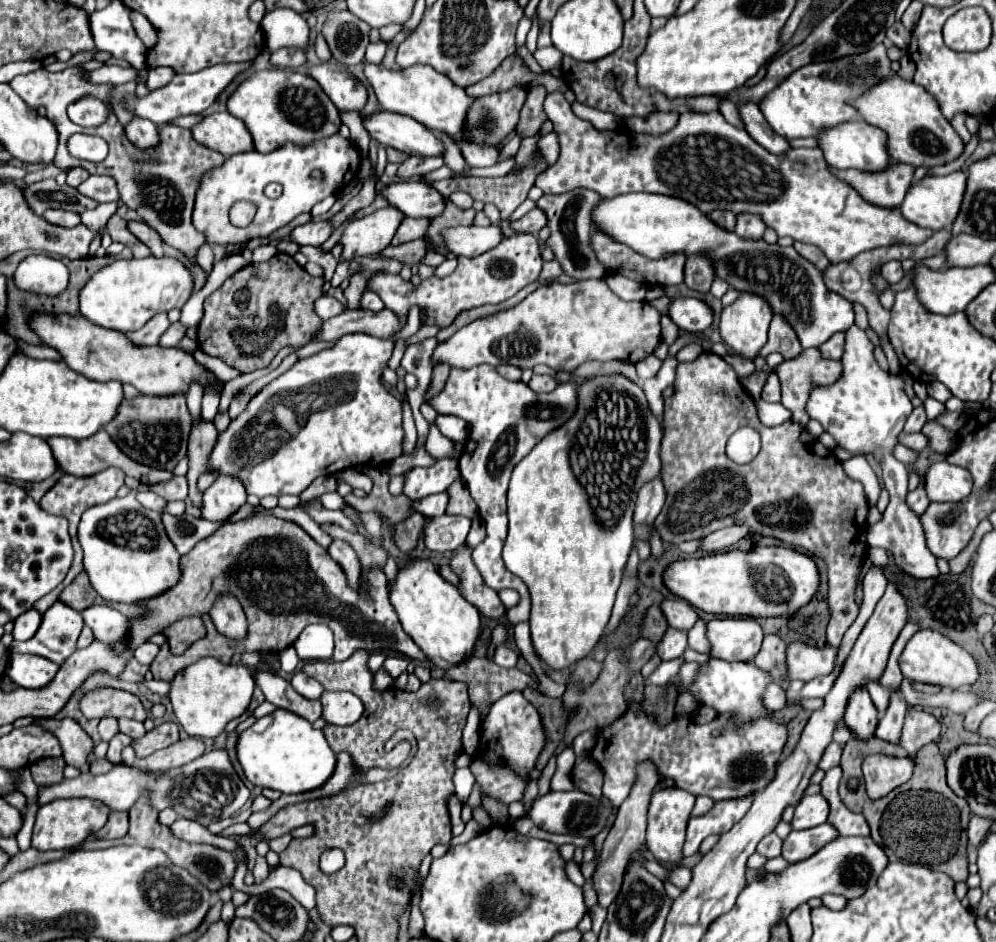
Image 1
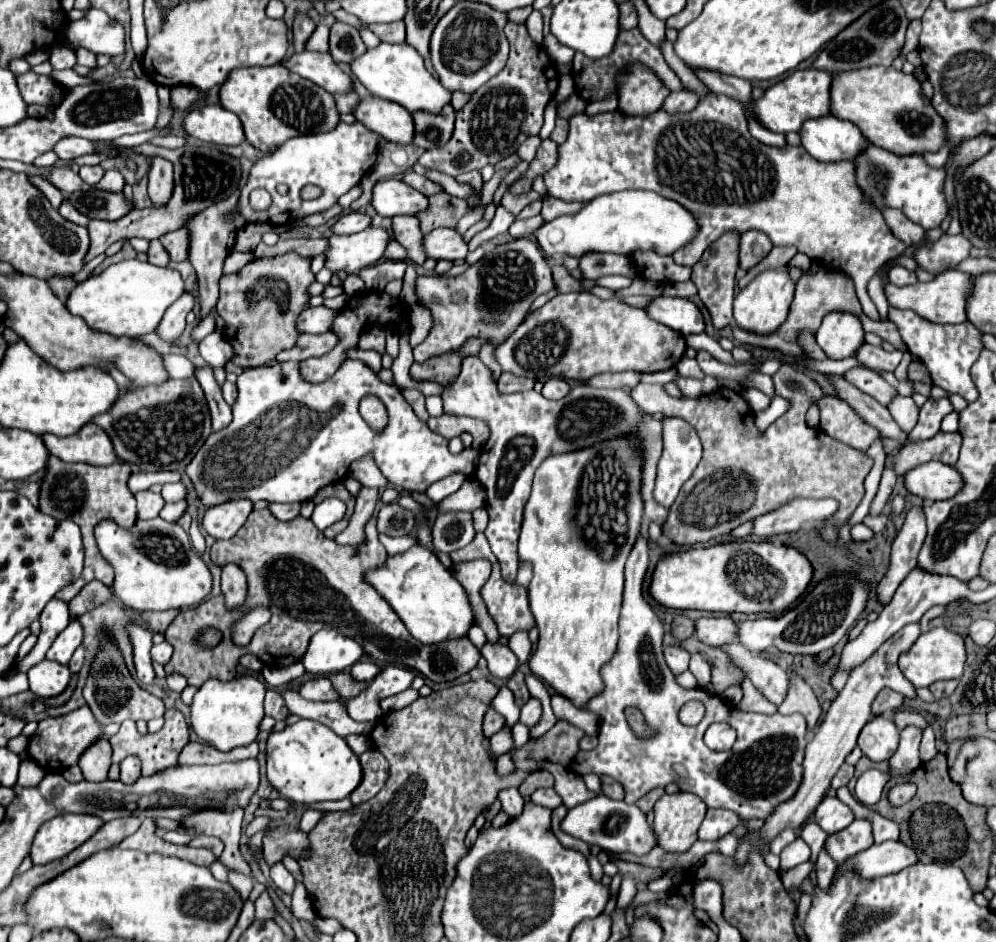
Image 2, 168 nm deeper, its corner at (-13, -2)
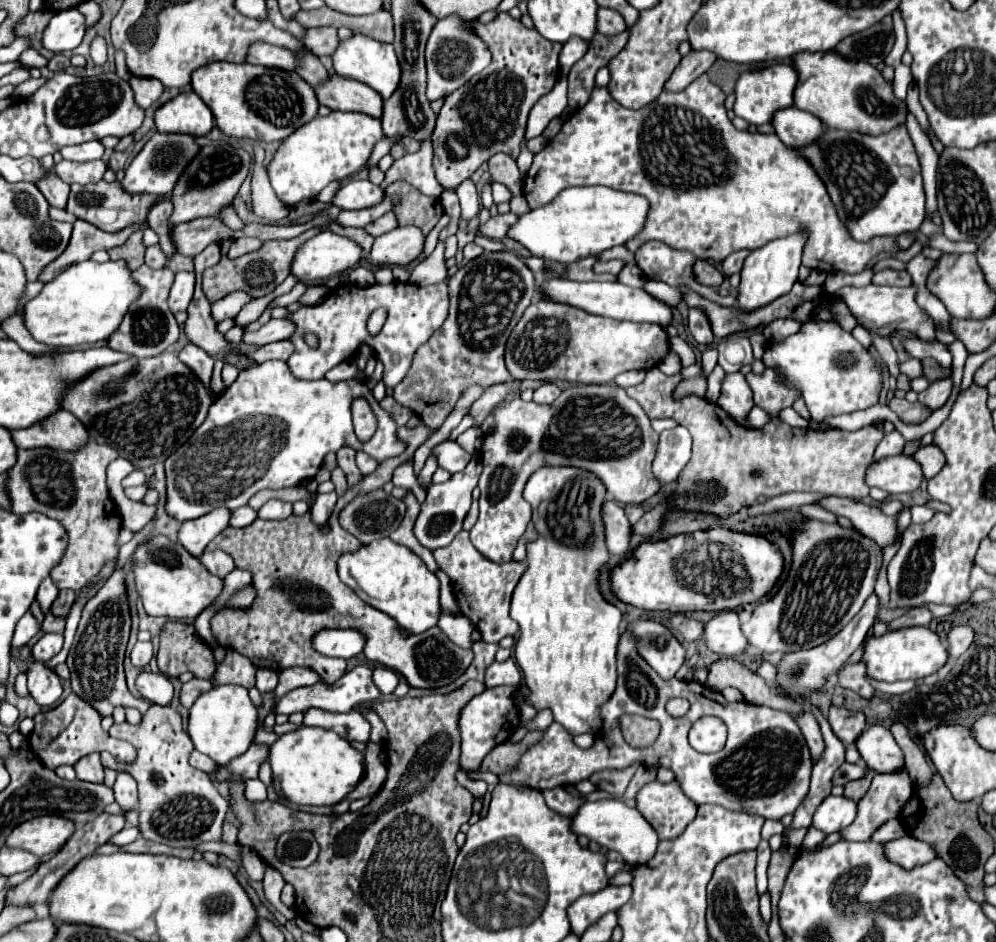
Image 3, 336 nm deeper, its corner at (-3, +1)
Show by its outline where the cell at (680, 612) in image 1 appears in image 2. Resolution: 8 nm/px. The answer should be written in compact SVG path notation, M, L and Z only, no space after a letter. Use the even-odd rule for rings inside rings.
M700 617L696 621L694 635L712 647L732 643L736 637L736 623L728 617Z

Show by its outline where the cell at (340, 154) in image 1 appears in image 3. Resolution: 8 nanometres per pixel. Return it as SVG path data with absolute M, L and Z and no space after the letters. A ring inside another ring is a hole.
M330 112L328 116L316 116L282 142L268 166L270 184L276 196L288 206L312 200L330 182L344 180L358 172L368 162L374 144L382 136L380 120L362 112Z

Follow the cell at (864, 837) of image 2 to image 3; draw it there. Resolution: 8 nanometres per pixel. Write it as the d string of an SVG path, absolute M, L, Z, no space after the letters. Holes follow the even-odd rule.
M906 770L894 776L876 774L868 792L858 802L858 816L854 824L842 830L844 838L850 842L870 840L884 822L900 816L912 792L912 780Z

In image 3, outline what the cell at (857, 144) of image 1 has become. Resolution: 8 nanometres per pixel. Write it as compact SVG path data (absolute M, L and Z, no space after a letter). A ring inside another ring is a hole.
M796 106L774 112L772 126L774 126L774 134L788 148L798 148L798 144L808 144L818 140L824 128L824 124L816 116L810 116L808 112L798 110Z

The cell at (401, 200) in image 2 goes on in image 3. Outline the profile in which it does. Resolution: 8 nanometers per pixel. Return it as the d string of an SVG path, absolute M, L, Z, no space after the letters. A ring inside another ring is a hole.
M350 180L346 182L332 198L332 206L340 210L360 210L368 208L370 204L378 204L384 192L380 186L374 186L368 180Z

